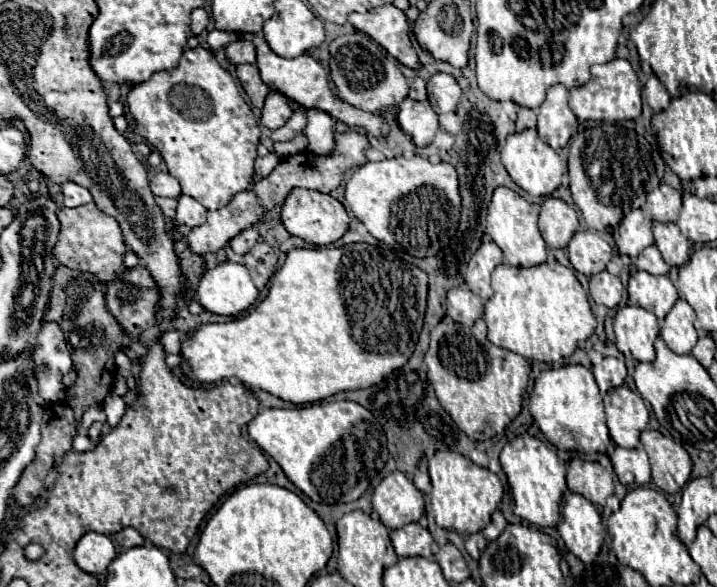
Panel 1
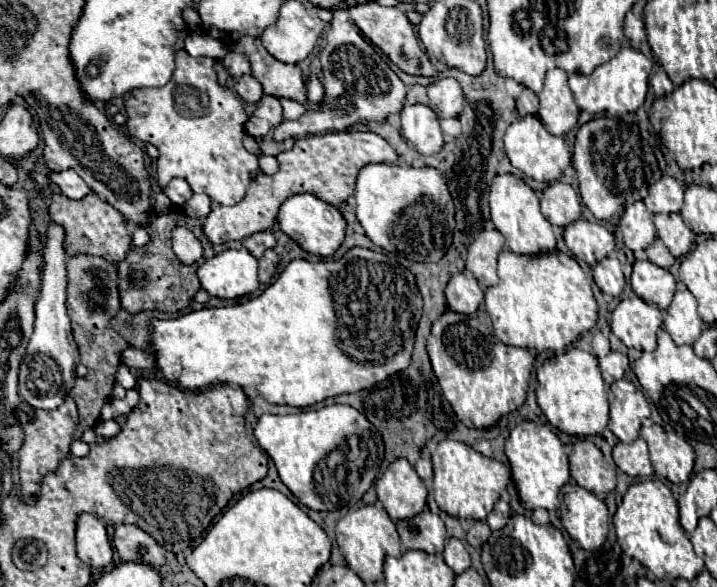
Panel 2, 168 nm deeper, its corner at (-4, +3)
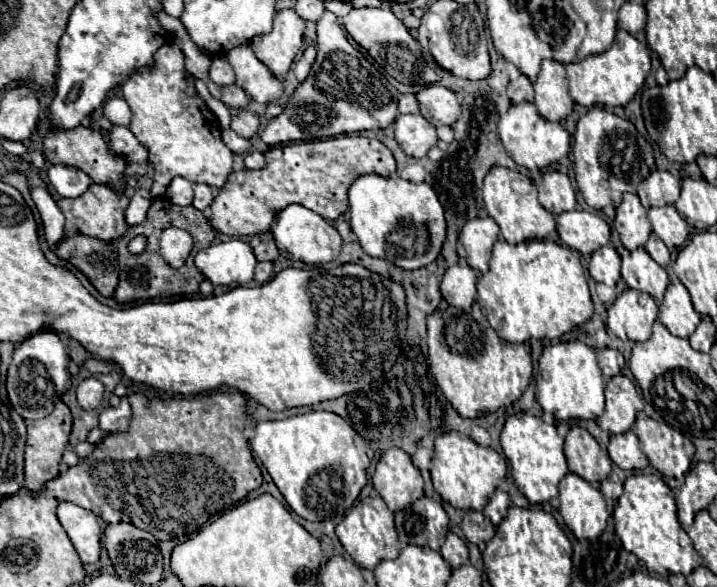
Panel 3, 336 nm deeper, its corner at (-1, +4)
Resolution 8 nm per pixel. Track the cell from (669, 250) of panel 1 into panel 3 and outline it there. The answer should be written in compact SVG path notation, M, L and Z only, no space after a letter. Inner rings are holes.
M673 205L651 207L649 221L653 225L655 235L661 237L661 241L669 247L671 253L677 253L687 243L689 225L681 219L681 215L675 211Z

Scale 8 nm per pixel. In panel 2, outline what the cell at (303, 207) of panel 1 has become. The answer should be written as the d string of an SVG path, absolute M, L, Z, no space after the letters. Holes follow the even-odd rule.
M298 194L298 196L288 198L280 206L278 224L280 224L280 230L288 238L292 238L304 252L320 256L320 258L332 258L334 252L344 242L344 230L346 230L344 216L334 206L318 200L312 194Z

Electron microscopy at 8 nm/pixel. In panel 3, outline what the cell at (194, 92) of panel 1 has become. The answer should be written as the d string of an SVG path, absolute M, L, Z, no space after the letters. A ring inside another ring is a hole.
M165 43L165 45L159 47L159 51L155 53L153 59L155 59L155 65L151 69L143 69L143 71L131 75L121 87L123 95L125 95L125 101L131 107L131 115L133 115L131 123L129 123L129 129L143 145L149 147L149 161L155 169L151 195L153 197L163 197L165 189L167 189L167 185L173 177L183 177L191 183L207 183L209 187L221 189L227 183L229 175L233 173L233 157L235 155L223 143L221 127L219 127L215 115L209 111L205 101L197 93L195 81L189 75L189 71L185 69L183 51L175 43Z

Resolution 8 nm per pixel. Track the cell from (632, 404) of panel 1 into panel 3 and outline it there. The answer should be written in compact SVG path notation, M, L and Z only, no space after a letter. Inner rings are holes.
M615 375L605 383L605 413L597 419L607 433L625 433L635 425L637 413L643 411L643 399L625 375Z

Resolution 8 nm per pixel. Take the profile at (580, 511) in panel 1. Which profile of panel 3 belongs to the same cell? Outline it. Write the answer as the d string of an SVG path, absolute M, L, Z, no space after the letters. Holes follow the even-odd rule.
M567 473L561 483L559 483L559 513L563 517L563 523L567 525L567 529L579 539L579 541L587 541L587 539L597 539L607 527L607 521L610 512L607 509L605 499L601 495L599 489L595 489L591 483L587 483L585 479L581 479L575 473Z

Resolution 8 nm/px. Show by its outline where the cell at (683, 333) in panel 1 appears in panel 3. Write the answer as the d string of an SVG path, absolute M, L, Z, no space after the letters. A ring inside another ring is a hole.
M671 283L659 305L659 321L677 337L691 337L701 317L691 305L689 291L683 283Z

